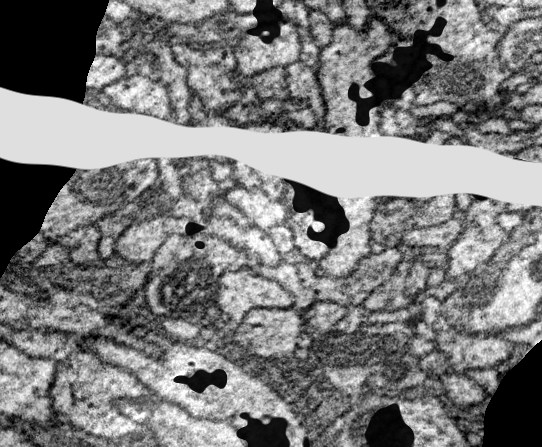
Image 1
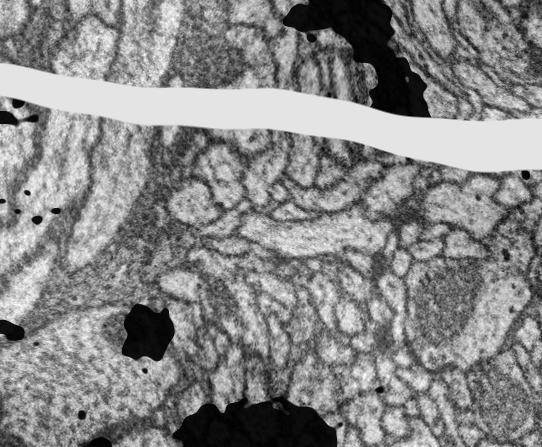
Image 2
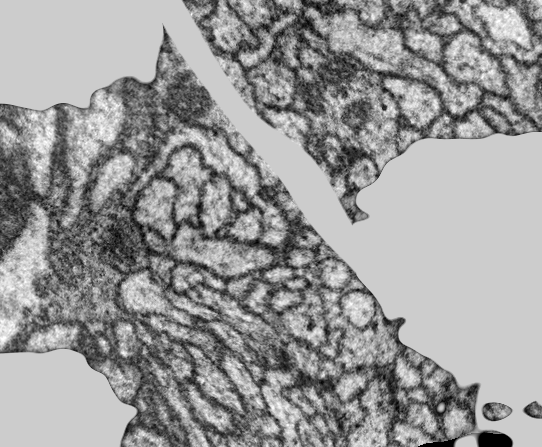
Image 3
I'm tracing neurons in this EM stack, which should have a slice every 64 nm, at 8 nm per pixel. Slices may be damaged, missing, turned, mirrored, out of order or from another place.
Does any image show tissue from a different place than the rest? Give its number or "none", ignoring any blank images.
none

